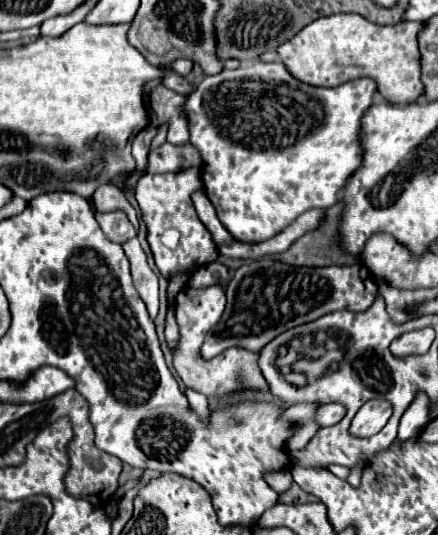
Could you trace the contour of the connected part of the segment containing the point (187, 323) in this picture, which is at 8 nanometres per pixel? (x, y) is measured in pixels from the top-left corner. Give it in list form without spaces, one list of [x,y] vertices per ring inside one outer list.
[[[220,284],[204,288],[204,290],[182,288],[182,292],[178,292],[176,322],[180,326],[180,338],[178,338],[178,344],[172,348],[174,368],[176,368],[178,376],[182,378],[186,388],[202,392],[204,396],[214,396],[214,398],[224,398],[224,396],[240,392],[240,390],[268,392],[268,382],[264,380],[262,370],[258,366],[258,358],[260,358],[258,352],[250,352],[246,348],[228,348],[208,362],[198,358],[200,344],[202,344],[204,336],[208,334],[208,330],[220,322],[220,316],[224,314],[224,306],[226,306],[226,292]]]

